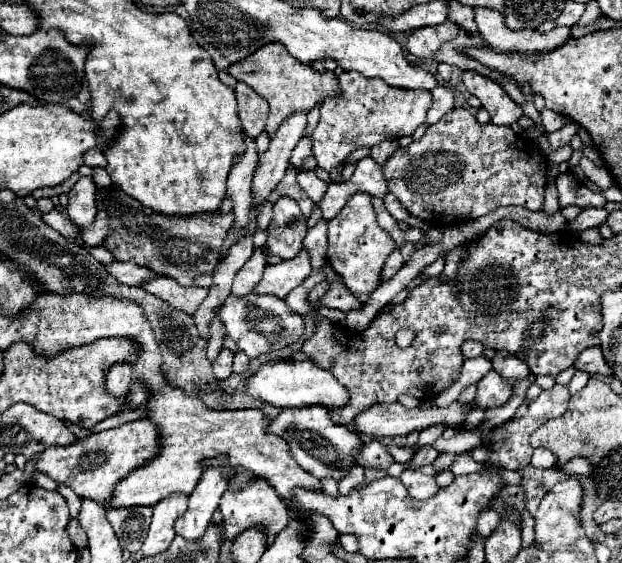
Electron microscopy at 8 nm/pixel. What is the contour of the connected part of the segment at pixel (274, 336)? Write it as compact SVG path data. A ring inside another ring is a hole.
M253 292L245 298L229 296L225 306L217 310L217 318L223 320L227 336L235 340L239 350L245 352L249 358L259 358L261 354L287 348L289 344L297 342L305 332L303 318L297 312L293 312L285 300L273 296L259 296Z

